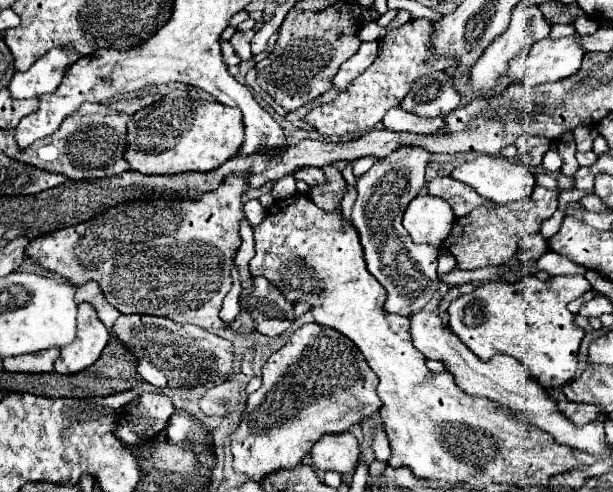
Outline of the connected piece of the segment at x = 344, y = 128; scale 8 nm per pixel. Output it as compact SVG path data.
M412 19L398 29L392 29L378 41L378 57L376 61L358 75L346 91L338 93L332 103L314 107L304 115L304 121L312 125L324 137L344 137L344 135L365 131L373 128L382 121L390 107L398 107L402 97L410 91L412 83L420 77L426 77L434 71L446 71L452 67L452 59L446 57L428 57L428 41L430 41L430 27L428 19Z

